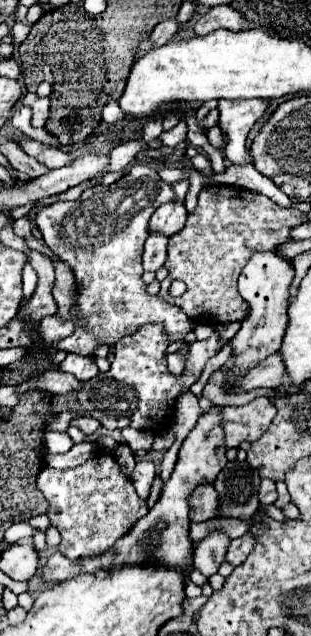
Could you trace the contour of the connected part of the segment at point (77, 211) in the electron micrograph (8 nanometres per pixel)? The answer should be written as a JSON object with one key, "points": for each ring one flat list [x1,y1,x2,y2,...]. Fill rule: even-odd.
{"points":[[132,166,124,178,110,186,86,188,74,202,54,202,36,212,36,226,42,232,46,246,66,264,70,264,76,278,78,304,70,308,76,322,76,312,86,316,88,330,76,324,72,336,56,344,58,350,92,356,98,342,116,344,120,338,134,334,142,324,164,324,166,334,182,340,190,330,190,318,158,296,146,294,142,280,142,252,148,238,148,220,152,212,172,200,172,184,158,176,150,166]]}

